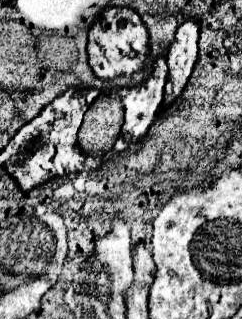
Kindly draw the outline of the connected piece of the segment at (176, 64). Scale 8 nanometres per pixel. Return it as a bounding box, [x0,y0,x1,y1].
[165,19,199,105]

